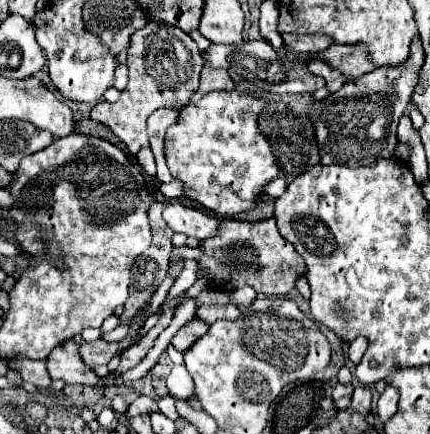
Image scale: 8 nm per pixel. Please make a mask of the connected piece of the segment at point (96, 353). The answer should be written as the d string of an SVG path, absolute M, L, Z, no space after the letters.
M147 302L143 308L139 308L139 312L135 314L135 322L133 322L131 328L129 328L129 334L127 334L121 342L107 344L107 342L103 342L103 340L95 340L95 342L85 342L83 340L79 346L79 353L82 359L85 360L85 364L87 364L89 368L95 368L95 366L99 366L99 364L109 364L109 360L111 360L113 356L119 356L123 350L127 350L127 346L133 344L133 336L141 330L143 322L141 322L139 318L141 318L147 310L149 310L149 302Z

